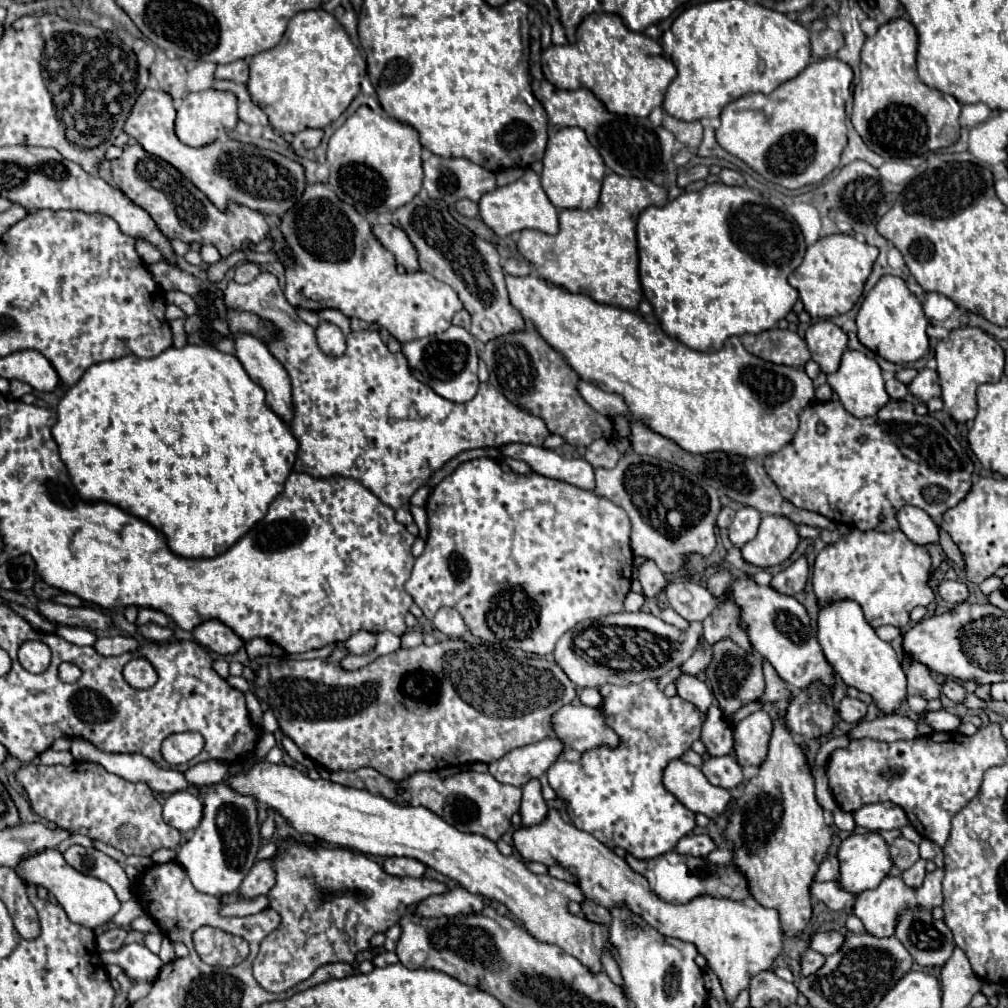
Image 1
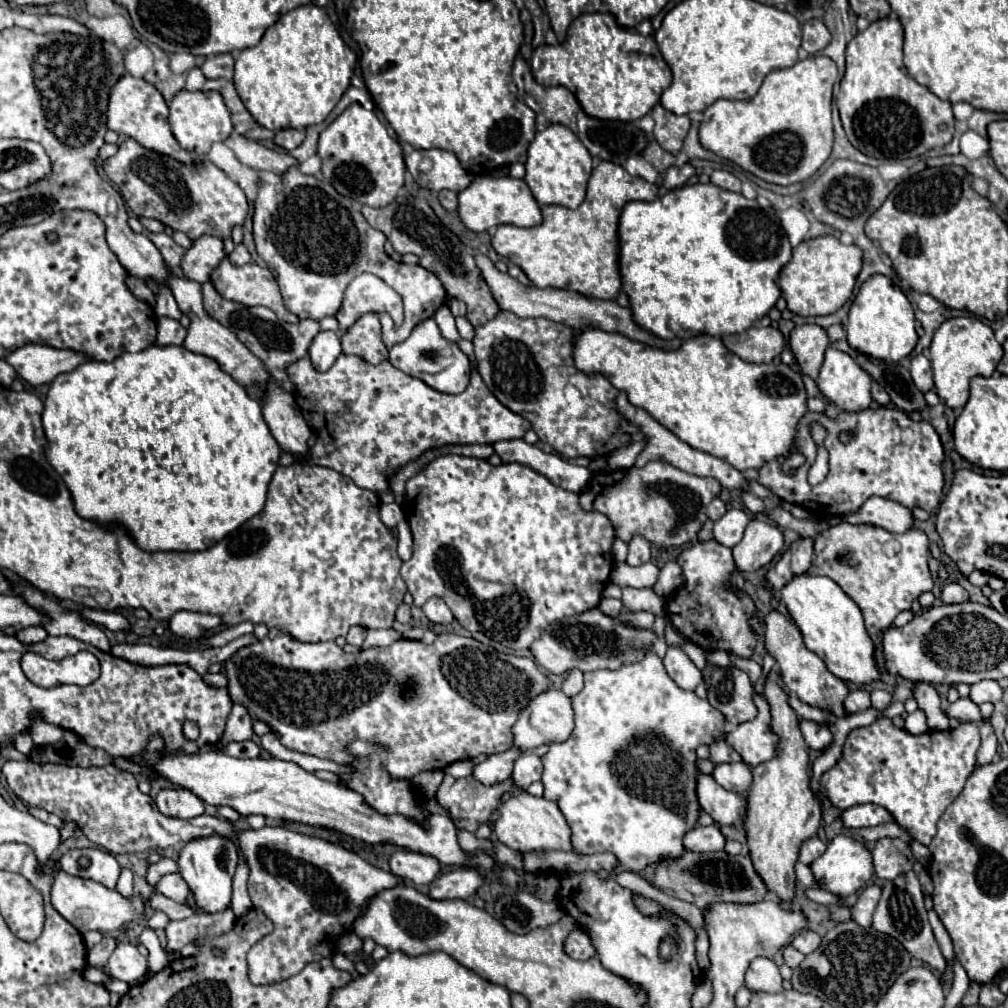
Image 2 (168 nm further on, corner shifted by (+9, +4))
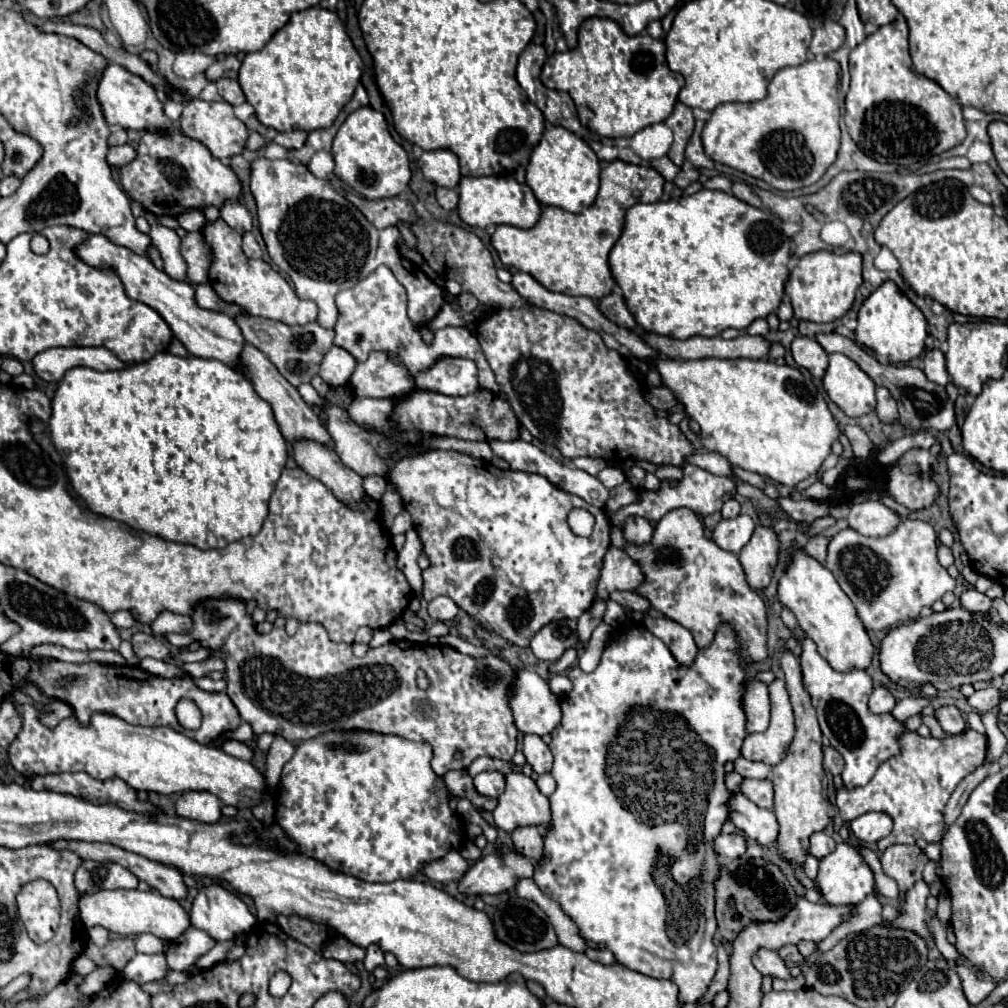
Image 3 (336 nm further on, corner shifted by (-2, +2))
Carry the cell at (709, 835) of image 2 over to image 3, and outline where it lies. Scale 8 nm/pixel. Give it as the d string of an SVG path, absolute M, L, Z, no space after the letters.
M719 834L713 840L713 850L725 858L741 858L745 856L745 838L741 834Z

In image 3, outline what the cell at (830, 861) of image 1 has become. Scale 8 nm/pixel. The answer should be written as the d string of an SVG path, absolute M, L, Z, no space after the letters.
M817 832L811 836L811 848L809 852L815 856L815 858L825 858L827 854L831 854L835 850L835 840L831 836L827 836L825 832Z

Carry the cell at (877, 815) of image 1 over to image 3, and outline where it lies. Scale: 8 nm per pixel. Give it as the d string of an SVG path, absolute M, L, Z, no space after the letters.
M867 812L849 822L851 832L861 842L877 842L893 830L893 820L885 812Z

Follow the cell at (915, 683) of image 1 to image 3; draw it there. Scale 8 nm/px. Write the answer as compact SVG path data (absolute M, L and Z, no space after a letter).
M941 706L935 710L933 716L947 734L959 734L965 730L965 720L955 706Z

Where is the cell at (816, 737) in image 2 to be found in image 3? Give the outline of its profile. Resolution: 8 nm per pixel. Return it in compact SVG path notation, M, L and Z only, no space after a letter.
M823 746L823 766L831 774L841 774L845 762L843 762L843 756L839 754L839 750L835 746Z

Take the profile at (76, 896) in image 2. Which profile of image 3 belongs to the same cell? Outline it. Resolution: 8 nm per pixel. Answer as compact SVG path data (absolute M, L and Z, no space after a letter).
M99 890L93 894L79 896L79 916L85 928L103 926L109 932L121 936L139 936L143 932L151 932L167 942L173 942L185 928L189 928L189 914L171 898L157 894L155 890L139 892L139 890Z

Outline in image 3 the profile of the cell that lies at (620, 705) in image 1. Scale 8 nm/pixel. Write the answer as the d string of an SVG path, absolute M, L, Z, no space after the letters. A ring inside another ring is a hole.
M631 624L625 628L625 634L613 636L607 648L601 654L601 662L595 672L585 674L581 668L571 668L569 678L573 682L573 690L561 698L561 710L563 720L561 726L557 726L551 734L551 752L553 752L553 770L551 776L557 782L557 790L549 796L551 800L551 812L553 812L553 824L547 828L547 840L545 840L545 856L535 866L535 884L539 890L547 896L551 896L555 902L561 904L563 912L569 914L577 926L581 936L585 938L587 946L591 948L609 948L619 964L625 968L631 968L635 972L641 972L651 978L665 978L679 986L679 1004L695 1004L705 994L707 988L715 976L717 970L717 958L715 958L715 944L713 934L717 930L715 924L715 912L713 912L713 880L717 878L717 860L713 852L713 838L721 832L723 822L727 820L727 800L729 790L725 788L723 776L723 764L727 760L735 760L741 750L741 742L747 736L745 732L745 714L741 708L741 696L745 686L745 672L741 666L741 658L735 652L735 632L723 624L715 640L709 648L699 650L695 662L691 666L679 666L669 648L653 636L643 624ZM633 948L645 950L645 954L653 956L651 966L633 966Z

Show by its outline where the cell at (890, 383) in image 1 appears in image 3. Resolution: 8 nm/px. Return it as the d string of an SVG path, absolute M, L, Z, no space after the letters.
M877 388L877 416L881 422L889 424L897 418L897 402L889 394L887 388Z

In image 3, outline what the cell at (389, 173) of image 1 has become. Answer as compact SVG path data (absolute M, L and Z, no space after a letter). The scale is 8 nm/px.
M363 106L347 116L333 140L335 176L349 186L351 192L361 194L367 200L391 198L409 188L411 168L403 146L399 146L389 134L385 116L371 106Z

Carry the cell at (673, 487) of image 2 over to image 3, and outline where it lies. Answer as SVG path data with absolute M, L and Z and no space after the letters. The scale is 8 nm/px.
M685 464L683 466L683 478L677 480L675 486L671 486L667 480L663 480L657 490L641 490L633 504L615 510L613 514L609 514L609 518L611 518L611 522L617 528L623 528L623 524L625 524L625 520L629 516L641 516L641 518L645 518L649 522L659 522L671 508L679 508L679 506L687 506L699 516L709 516L713 512L719 512L721 506L729 498L735 496L735 492L737 492L737 486L735 486L735 482L731 478L715 476L715 474L707 472L707 470L701 470L701 468L691 466L691 464Z

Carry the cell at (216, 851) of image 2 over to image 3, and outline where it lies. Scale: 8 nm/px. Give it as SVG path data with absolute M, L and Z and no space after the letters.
M217 882L199 890L193 900L189 920L191 926L205 930L219 942L231 940L237 932L249 932L257 922L247 904L233 890L227 890Z

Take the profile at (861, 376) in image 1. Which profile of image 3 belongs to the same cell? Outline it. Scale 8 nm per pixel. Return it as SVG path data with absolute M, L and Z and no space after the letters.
M829 354L829 368L823 378L829 398L853 418L875 410L875 382L845 354Z

